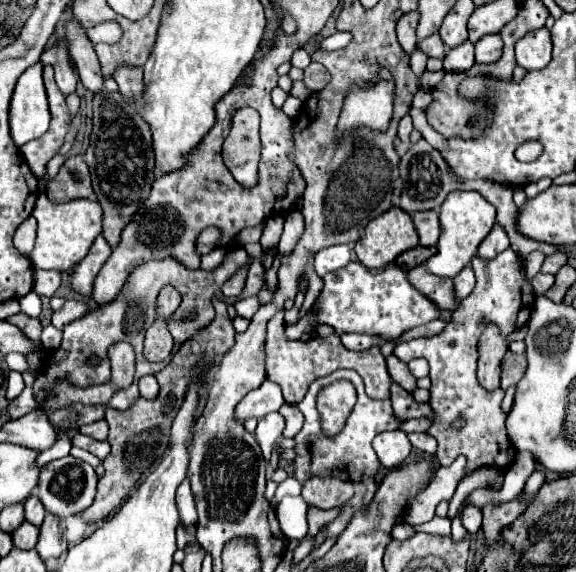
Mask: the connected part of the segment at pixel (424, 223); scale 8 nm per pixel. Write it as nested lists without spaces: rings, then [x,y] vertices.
[[[415,212],[413,214],[413,224],[419,234],[419,244],[421,246],[435,246],[439,240],[439,218],[437,212]]]

